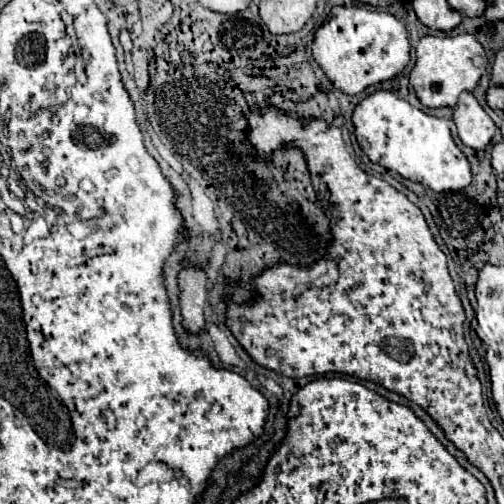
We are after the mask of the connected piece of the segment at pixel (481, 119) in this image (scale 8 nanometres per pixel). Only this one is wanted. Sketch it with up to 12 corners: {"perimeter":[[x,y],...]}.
{"perimeter":[[471,92],[453,108],[461,142],[485,148],[495,134],[493,120]]}

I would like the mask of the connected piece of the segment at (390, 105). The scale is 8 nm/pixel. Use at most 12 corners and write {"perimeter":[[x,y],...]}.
{"perimeter":[[389,90],[357,104],[371,162],[435,192],[471,184],[449,122]]}

